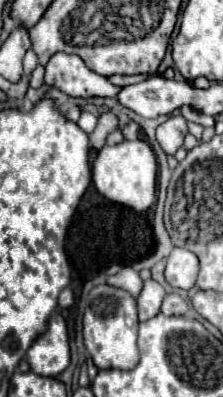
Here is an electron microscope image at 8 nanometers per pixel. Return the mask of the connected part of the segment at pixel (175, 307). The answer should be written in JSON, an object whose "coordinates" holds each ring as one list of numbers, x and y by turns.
{"coordinates":[[177,293,167,295,165,301,163,301,163,307,161,307,163,315,185,315,187,311,189,311,187,301,181,295,177,295]]}

